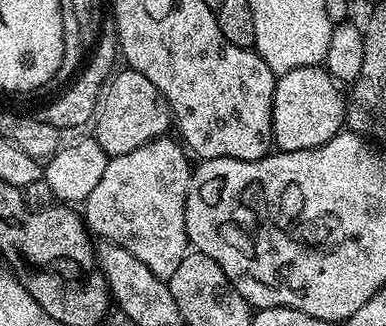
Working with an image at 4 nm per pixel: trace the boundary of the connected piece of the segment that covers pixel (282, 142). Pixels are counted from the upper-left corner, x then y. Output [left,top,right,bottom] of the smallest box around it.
[274,65,347,152]

